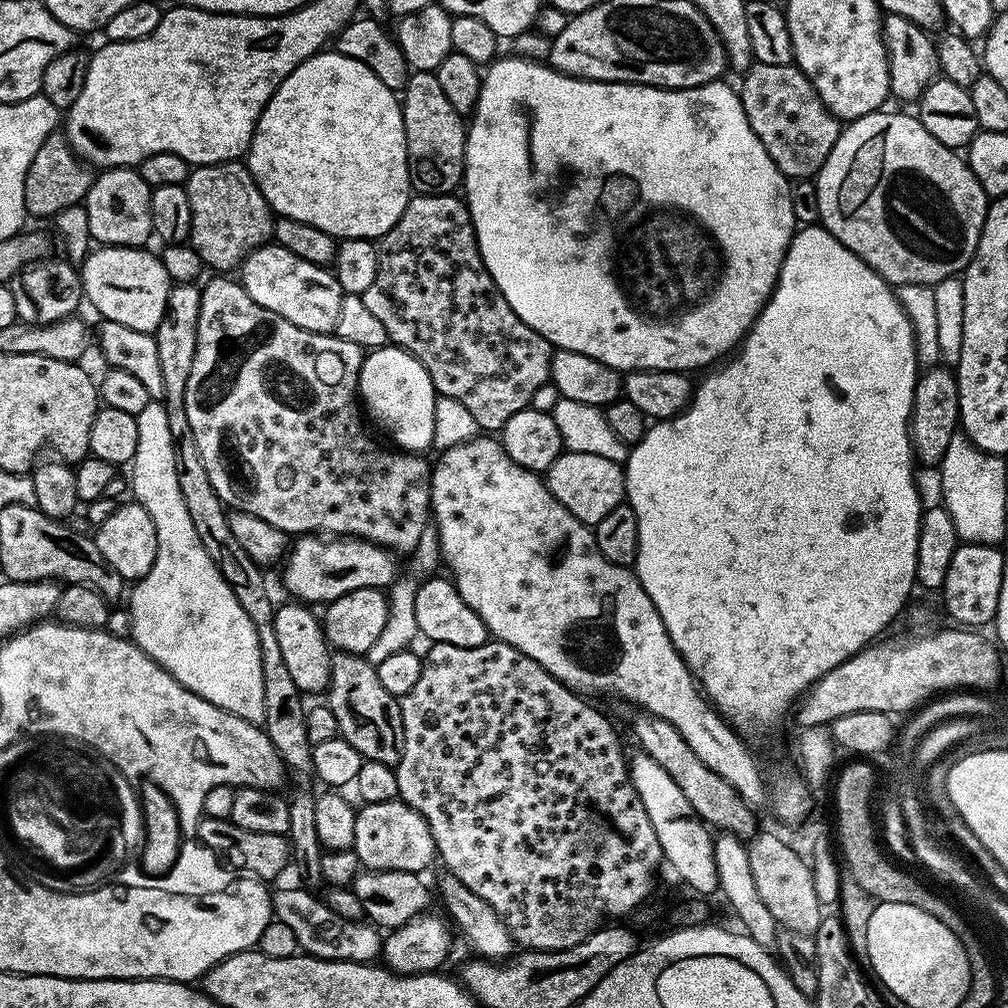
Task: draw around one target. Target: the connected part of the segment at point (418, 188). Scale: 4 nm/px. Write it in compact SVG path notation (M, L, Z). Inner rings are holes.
M413 71L409 75L408 84L402 90L402 107L408 173L413 189L421 196L446 196L455 193L464 179L464 147L468 137L465 117L458 110L454 110L454 106L450 106L435 72Z

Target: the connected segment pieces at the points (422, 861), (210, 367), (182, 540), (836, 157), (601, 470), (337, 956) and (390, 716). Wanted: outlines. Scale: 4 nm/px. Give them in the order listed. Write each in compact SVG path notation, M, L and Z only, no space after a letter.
M399 798L390 802L364 804L357 811L352 848L358 854L361 865L373 872L402 870L420 874L431 860L437 859L436 843L428 823Z
M224 274L215 278L217 280L203 285L200 293L202 306L198 318L198 350L194 354L194 367L190 369L190 382L186 382L184 405L194 442L198 442L198 454L202 454L206 474L210 474L210 486L214 486L218 498L229 509L254 514L254 518L262 518L262 522L270 522L270 526L297 537L327 534L332 538L369 540L371 544L387 548L393 554L411 554L418 545L423 528L430 523L432 468L424 461L423 455L397 450L392 446L383 448L368 437L368 432L364 429L366 420L358 403L358 378L366 355L365 349L354 346L354 342L346 342L335 334L302 330L294 326L294 322L286 322L286 318L274 314L274 310L258 306L258 302L254 302L254 298L250 298L250 294L246 294L246 290L235 279Z
M153 402L148 404L146 410L142 410L135 418L138 422L138 450L134 450L134 458L130 465L130 471L132 471L132 492L136 495L133 496L135 503L143 506L146 514L150 514L150 518L154 522L154 530L158 534L158 554L154 558L154 566L150 566L150 574L146 574L142 579L135 581L130 588L132 601L126 604L126 609L132 618L131 639L150 659L161 664L179 684L186 686L186 690L206 698L206 702L210 702L238 718L249 720L252 724L263 725L264 683L262 682L262 654L260 653L260 642L254 630L254 622L250 622L246 610L242 610L242 606L238 606L238 598L234 598L234 590L226 582L226 578L222 578L218 566L214 566L210 554L206 554L206 550L202 546L202 538L198 538L198 530L194 530L194 521L190 518L190 510L186 510L186 501L182 499L182 489L178 486L178 470L174 466L174 438L170 438L168 411L165 410L163 403Z
M888 111L871 112L862 118L851 121L841 131L838 142L834 142L834 150L830 150L826 162L814 177L818 210L820 211L819 223L827 232L834 234L834 238L838 238L838 242L842 242L842 246L846 246L858 258L865 260L889 284L893 286L902 284L934 286L946 278L963 273L964 269L968 267L968 263L972 261L972 255L978 246L978 238L982 234L982 226L986 222L990 198L982 190L978 178L974 178L972 167L968 165L967 159L957 149L942 146L942 142L938 142L938 138L934 138L934 134L930 134L930 130L926 130L926 126L922 126L919 115L907 116L904 112Z
M561 452L548 468L546 483L550 494L574 514L584 524L595 526L614 510L614 506L625 503L624 468L615 464L610 458L602 458L598 454L582 454L581 452Z
M307 887L296 890L277 891L272 897L272 910L277 921L288 927L288 932L301 944L309 956L323 960L355 960L372 962L381 955L382 932L377 925L367 919L347 920L336 914L330 906L324 904L319 895L313 894Z
M336 652L332 657L332 669L330 670L330 682L326 693L326 707L334 714L334 720L338 722L338 734L365 760L382 762L393 766L402 758L402 746L404 745L404 731L402 730L402 710L397 696L390 694L386 686L376 673L376 665L369 662L367 655L355 656L349 652Z

